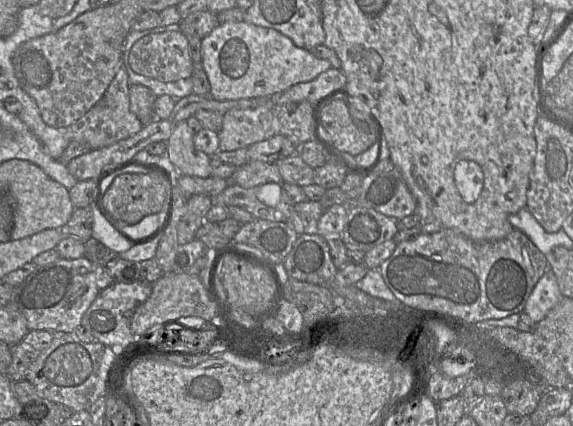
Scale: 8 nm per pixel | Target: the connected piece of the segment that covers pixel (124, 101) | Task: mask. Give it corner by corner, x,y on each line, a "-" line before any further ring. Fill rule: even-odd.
120,57
120,61
118,62
118,70
116,72
116,75
114,76
113,80
109,84
102,99
94,107
92,107
90,110
88,110
82,117
80,117
77,121
75,121
70,126
66,127
67,128
67,138
69,141
76,140
76,141
85,142
90,146
91,150
96,150
96,149
100,149
103,147
107,147
107,146
112,145
122,139
126,139
128,137
133,136
134,134
138,133
142,129
143,125
144,124
142,124
142,122
137,118
137,116
130,110
128,75
126,73
125,68
124,68
124,65
122,66
122,64
121,64
121,57

